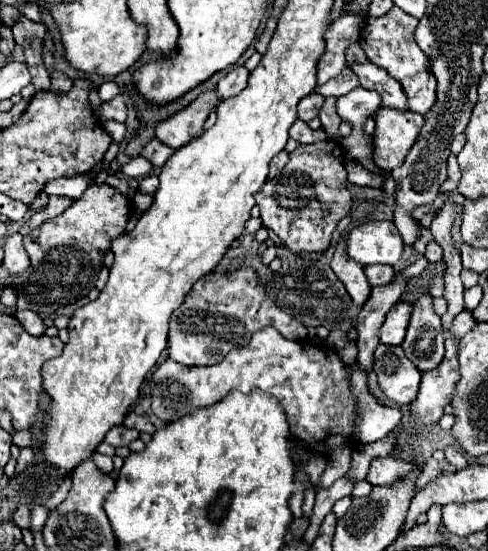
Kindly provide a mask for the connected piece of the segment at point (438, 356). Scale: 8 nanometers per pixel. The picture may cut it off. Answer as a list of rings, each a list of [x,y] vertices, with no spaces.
[[[430,295],[414,301],[414,313],[406,339],[402,341],[402,349],[422,373],[436,369],[436,365],[444,359],[444,329],[440,317],[432,309]]]

